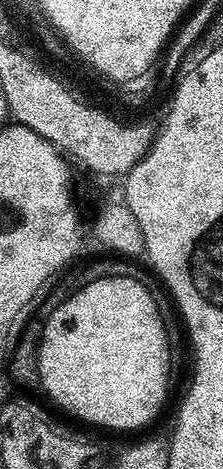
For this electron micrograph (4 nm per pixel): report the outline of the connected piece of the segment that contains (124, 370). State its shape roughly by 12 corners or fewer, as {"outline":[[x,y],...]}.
{"outline":[[104,276],[44,317],[40,387],[101,428],[169,392],[155,295]]}

